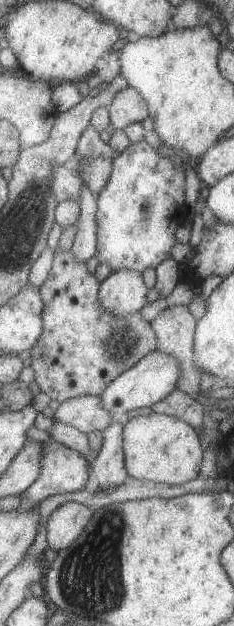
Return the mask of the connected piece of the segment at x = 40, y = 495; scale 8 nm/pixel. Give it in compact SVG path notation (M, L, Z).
M56 440L46 446L42 476L25 492L32 505L40 504L54 494L86 490L92 476L93 462L82 452Z

